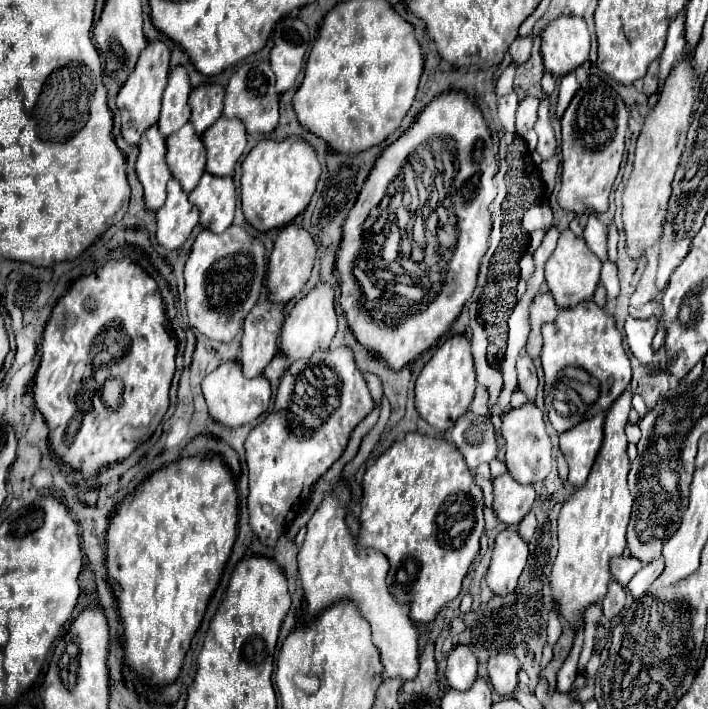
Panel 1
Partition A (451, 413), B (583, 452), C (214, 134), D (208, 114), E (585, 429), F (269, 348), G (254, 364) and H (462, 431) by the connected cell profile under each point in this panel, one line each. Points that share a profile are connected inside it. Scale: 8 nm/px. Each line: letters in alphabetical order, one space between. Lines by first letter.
A
B E
C
D
F G
H

